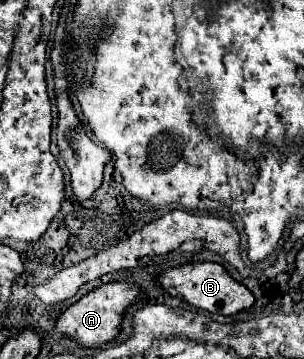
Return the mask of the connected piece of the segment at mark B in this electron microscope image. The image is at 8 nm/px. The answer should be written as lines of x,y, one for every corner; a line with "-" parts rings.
194,263
194,265
182,265
176,269
168,269
160,275
160,283
170,295
180,297
188,301
190,305
210,311
210,313
236,315
254,305
254,295
244,285
234,281
228,275
228,271
218,263

